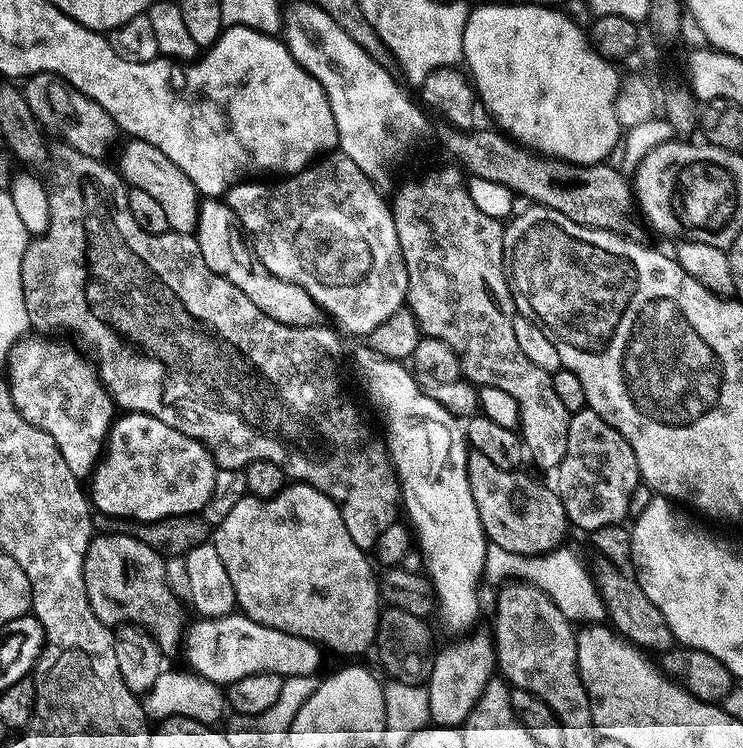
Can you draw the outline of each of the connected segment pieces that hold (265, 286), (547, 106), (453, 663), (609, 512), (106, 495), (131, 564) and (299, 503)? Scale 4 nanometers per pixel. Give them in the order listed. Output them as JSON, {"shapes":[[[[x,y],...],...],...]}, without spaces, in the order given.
{"shapes":[[[[201,199],[194,235],[206,266],[210,266],[214,274],[238,286],[238,290],[242,290],[242,294],[246,294],[246,298],[250,298],[250,302],[254,302],[254,306],[262,310],[262,314],[291,328],[311,328],[321,323],[322,309],[316,305],[314,298],[310,298],[310,294],[306,294],[306,290],[302,290],[302,286],[286,282],[270,274],[270,270],[262,266],[256,253],[252,251],[234,210],[223,199]]],[[[480,4],[468,13],[468,21],[462,34],[462,46],[463,63],[468,64],[467,71],[484,111],[494,121],[495,127],[503,130],[511,139],[523,144],[525,148],[539,150],[543,155],[554,156],[558,160],[569,160],[571,164],[598,164],[607,161],[612,151],[617,151],[618,144],[612,140],[621,139],[622,129],[614,116],[614,98],[618,98],[622,72],[616,69],[619,67],[613,61],[594,51],[587,31],[583,27],[580,29],[566,13],[559,12],[556,8],[547,8],[544,4]]],[[[465,635],[460,642],[448,645],[435,653],[431,674],[426,681],[428,694],[428,718],[435,727],[461,727],[468,719],[478,698],[493,679],[497,663],[495,641],[491,635]]],[[[587,406],[581,412],[571,413],[566,434],[566,454],[559,468],[555,469],[554,476],[554,487],[568,515],[569,525],[573,529],[581,528],[584,534],[590,534],[602,526],[624,524],[629,519],[630,494],[634,494],[634,490],[642,483],[638,458],[634,458],[630,442],[626,442],[626,438],[618,434],[614,426],[610,426],[594,409]]],[[[124,412],[113,419],[106,447],[91,473],[90,504],[99,515],[129,522],[200,514],[214,488],[217,471],[218,465],[207,448],[194,438],[174,430],[174,426],[166,426],[166,422],[158,422],[158,418],[145,412]]],[[[96,534],[88,544],[84,554],[84,587],[92,590],[95,584],[116,584],[112,588],[112,600],[125,621],[131,622],[148,632],[156,639],[156,645],[162,650],[179,649],[185,636],[186,619],[182,600],[171,592],[168,586],[165,557],[159,552],[150,550],[146,542],[138,542],[131,534]]],[[[292,482],[278,494],[268,496],[264,500],[257,496],[245,494],[234,506],[234,510],[230,510],[230,514],[226,514],[226,518],[222,518],[222,522],[215,525],[214,543],[218,550],[218,558],[222,558],[222,566],[226,568],[226,574],[230,576],[230,586],[234,586],[239,611],[253,619],[254,622],[285,631],[286,634],[297,635],[298,638],[312,640],[313,643],[328,652],[330,650],[341,652],[344,656],[352,656],[348,658],[359,657],[356,656],[359,652],[364,652],[367,648],[369,651],[373,647],[376,639],[376,627],[380,621],[382,611],[378,576],[375,571],[372,573],[372,568],[374,569],[373,561],[370,559],[369,553],[365,549],[359,548],[354,542],[354,538],[350,538],[350,533],[346,530],[346,522],[342,522],[342,514],[336,503],[314,486]]]]}

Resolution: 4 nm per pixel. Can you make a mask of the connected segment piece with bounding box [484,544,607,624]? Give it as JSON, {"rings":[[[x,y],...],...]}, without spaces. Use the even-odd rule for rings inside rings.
{"rings":[[[489,544],[484,558],[484,578],[495,586],[507,582],[532,584],[542,590],[564,617],[576,624],[601,623],[607,617],[607,608],[591,571],[569,546],[561,546],[542,555],[526,556],[503,550],[497,544]]]}

